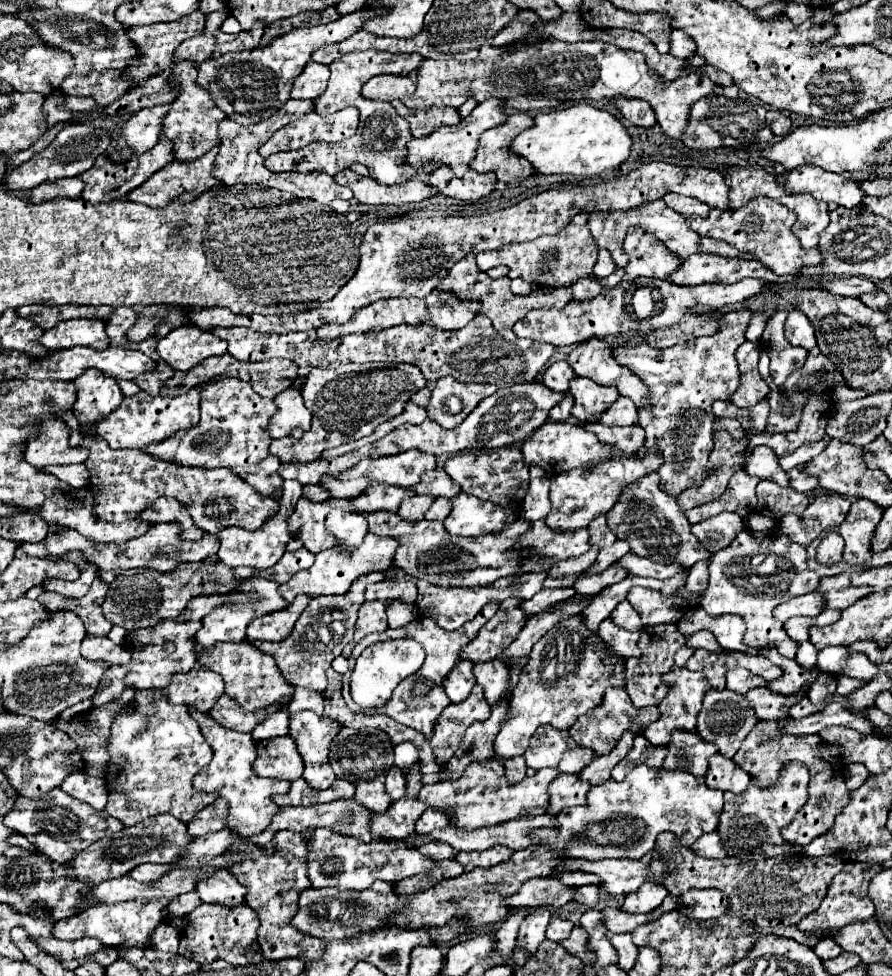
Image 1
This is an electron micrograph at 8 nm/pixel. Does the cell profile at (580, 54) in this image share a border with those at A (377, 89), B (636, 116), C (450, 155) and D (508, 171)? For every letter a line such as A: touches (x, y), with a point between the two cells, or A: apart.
A: touches (412, 93)
B: touches (642, 100)
C: touches (495, 97)
D: touches (525, 110)

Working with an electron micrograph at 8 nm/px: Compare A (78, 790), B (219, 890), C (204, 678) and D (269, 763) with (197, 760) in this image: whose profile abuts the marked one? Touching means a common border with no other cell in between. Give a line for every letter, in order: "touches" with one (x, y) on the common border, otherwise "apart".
A: touches (106, 792)
B: apart
C: touches (171, 702)
D: apart

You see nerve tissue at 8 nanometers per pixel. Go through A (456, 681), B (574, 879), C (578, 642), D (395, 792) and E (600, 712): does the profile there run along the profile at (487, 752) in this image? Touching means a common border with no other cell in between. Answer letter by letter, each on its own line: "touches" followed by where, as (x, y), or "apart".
A: apart
B: apart
C: touches (500, 727)
D: apart
E: apart

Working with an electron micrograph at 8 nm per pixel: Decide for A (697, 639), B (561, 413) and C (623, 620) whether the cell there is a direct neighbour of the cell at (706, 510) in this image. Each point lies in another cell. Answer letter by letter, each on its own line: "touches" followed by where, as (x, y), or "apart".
A: apart
B: apart
C: apart

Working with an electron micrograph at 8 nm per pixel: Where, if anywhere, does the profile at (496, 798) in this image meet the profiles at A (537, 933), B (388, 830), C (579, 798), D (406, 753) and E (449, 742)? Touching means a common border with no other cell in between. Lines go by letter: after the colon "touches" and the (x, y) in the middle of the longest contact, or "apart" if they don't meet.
A: apart
B: touches (421, 800)
C: touches (547, 790)
D: apart
E: apart

